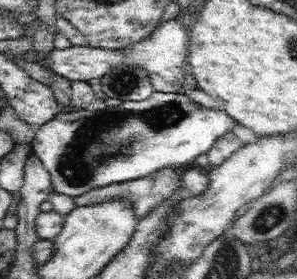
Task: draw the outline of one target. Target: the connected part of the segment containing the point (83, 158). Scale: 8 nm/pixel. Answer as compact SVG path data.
M153 92L147 100L108 104L105 110L59 112L50 122L38 128L31 142L31 154L41 159L49 171L52 191L78 197L94 188L146 177L165 167L190 166L199 155L211 151L215 142L231 132L235 125L236 121L223 110L201 107L185 94Z

